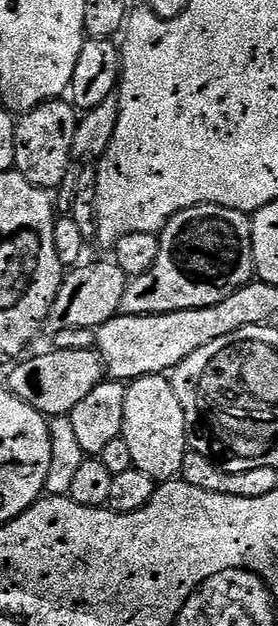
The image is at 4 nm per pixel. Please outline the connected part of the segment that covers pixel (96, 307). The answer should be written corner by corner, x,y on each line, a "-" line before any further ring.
116,260
93,261
74,268
65,278
51,314
52,324
61,329
100,329
103,323
121,313
121,304
129,289
130,278
117,266

